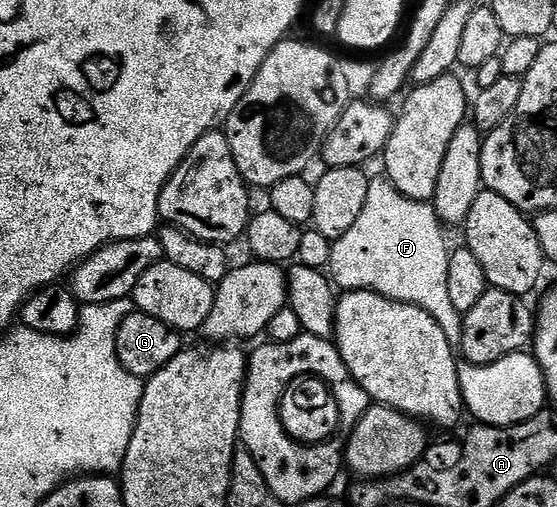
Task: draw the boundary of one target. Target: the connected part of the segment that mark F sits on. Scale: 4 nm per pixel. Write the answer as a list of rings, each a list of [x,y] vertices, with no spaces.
[[[374,176],[359,219],[355,219],[347,235],[333,242],[328,276],[341,291],[367,289],[393,301],[417,305],[437,320],[454,347],[460,346],[463,315],[455,311],[447,291],[451,245],[445,242],[444,231],[443,222],[430,202],[407,199],[388,177]]]

